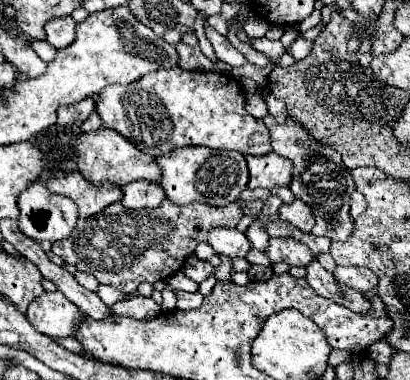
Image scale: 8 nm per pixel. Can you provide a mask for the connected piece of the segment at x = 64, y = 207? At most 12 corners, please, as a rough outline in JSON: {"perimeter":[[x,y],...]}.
{"perimeter":[[32,181],[18,197],[20,231],[68,239],[78,207]]}

